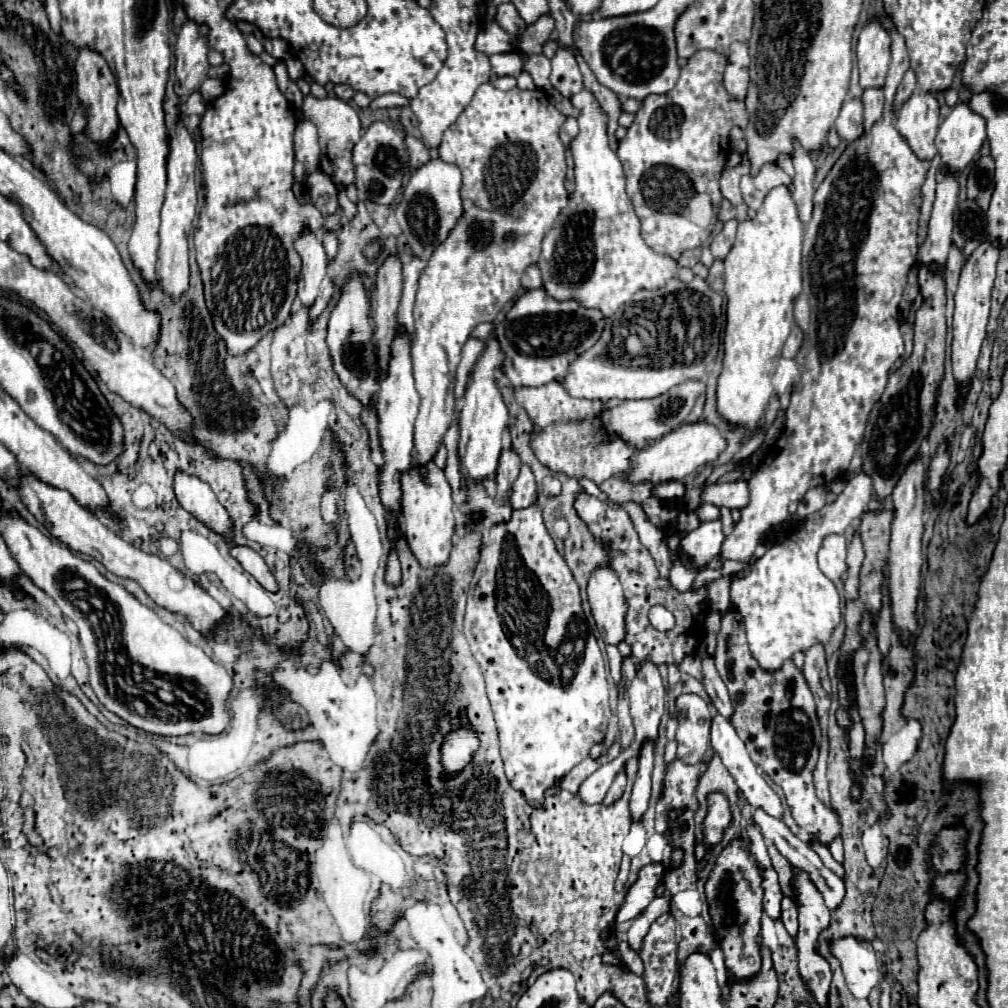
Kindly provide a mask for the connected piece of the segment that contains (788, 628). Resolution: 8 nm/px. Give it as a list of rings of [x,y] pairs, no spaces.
[[[863,472],[857,474],[847,482],[835,502],[807,516],[787,538],[753,562],[749,576],[733,582],[731,600],[743,616],[751,654],[765,672],[775,672],[795,652],[805,652],[813,644],[827,644],[831,640],[833,630],[841,622],[841,600],[835,584],[817,566],[817,552],[825,536],[845,532],[849,524],[863,516],[871,496],[871,478]]]

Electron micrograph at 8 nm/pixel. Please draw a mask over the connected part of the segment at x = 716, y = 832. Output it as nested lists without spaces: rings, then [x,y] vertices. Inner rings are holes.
[[[711,794],[709,796],[709,814],[705,818],[705,842],[717,844],[721,842],[723,828],[727,828],[731,822],[731,812],[727,798],[723,794]]]

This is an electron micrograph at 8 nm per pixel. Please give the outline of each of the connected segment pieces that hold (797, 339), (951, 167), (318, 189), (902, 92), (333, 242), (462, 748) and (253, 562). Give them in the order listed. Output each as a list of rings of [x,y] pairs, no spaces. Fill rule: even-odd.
[[[795,326],[783,346],[783,358],[795,358],[795,354],[799,352],[801,348],[801,342],[803,342],[803,332],[799,326]]]
[[[957,104],[939,126],[935,146],[943,172],[961,172],[969,166],[985,142],[985,118],[973,114],[967,104]]]
[[[321,170],[313,172],[307,178],[307,196],[309,200],[325,214],[333,214],[333,210],[339,206],[337,202],[337,188],[335,184],[329,180],[329,176],[325,176]]]
[[[907,70],[903,82],[899,84],[897,88],[897,94],[895,94],[895,100],[893,100],[893,112],[897,112],[901,108],[901,104],[905,100],[909,100],[909,96],[917,90],[917,80],[915,80],[915,72],[913,70]]]
[[[323,228],[323,246],[325,246],[325,252],[327,252],[329,260],[333,260],[337,256],[337,250],[339,250],[337,248],[337,236],[333,232],[325,230],[325,228]]]
[[[459,712],[455,718],[451,718],[451,730],[445,734],[441,744],[441,780],[457,778],[467,766],[471,766],[479,746],[479,732],[467,722],[465,714]]]
[[[235,546],[235,548],[231,548],[231,554],[233,554],[233,558],[239,560],[239,564],[241,564],[249,574],[253,574],[253,576],[257,578],[257,582],[259,582],[265,590],[273,590],[273,592],[278,590],[278,584],[275,582],[273,574],[269,572],[265,560],[263,560],[255,550],[251,550],[251,548],[247,548],[247,546]]]

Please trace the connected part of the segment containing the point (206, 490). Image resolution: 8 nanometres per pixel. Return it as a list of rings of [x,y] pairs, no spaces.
[[[179,472],[175,476],[173,488],[175,488],[175,496],[177,496],[179,504],[187,512],[191,512],[197,520],[207,524],[211,530],[223,534],[227,538],[227,542],[231,544],[231,538],[229,538],[231,518],[229,518],[227,510],[217,502],[209,484],[201,482],[195,476]]]

